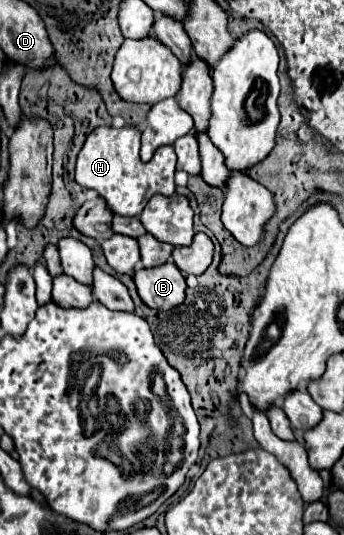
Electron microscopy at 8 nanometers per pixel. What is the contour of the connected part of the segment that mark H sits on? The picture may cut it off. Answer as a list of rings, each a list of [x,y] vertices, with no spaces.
[[[98,127],[94,129],[76,163],[76,181],[84,189],[94,189],[98,195],[106,201],[108,209],[114,215],[122,217],[138,217],[146,203],[152,199],[152,195],[162,193],[162,195],[174,195],[176,193],[176,183],[174,183],[174,173],[176,173],[176,153],[170,145],[160,147],[154,153],[154,159],[150,163],[142,163],[140,159],[140,131],[134,127]]]

